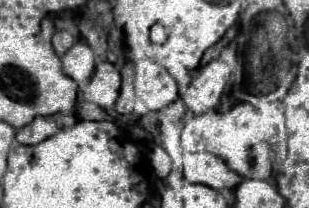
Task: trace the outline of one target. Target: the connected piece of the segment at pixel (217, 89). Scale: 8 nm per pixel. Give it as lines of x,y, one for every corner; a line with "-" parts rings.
212,59
204,69
196,71
188,91
184,93
184,101
188,109
196,115
202,115
214,109
220,103
220,97
230,81
232,69
222,59

